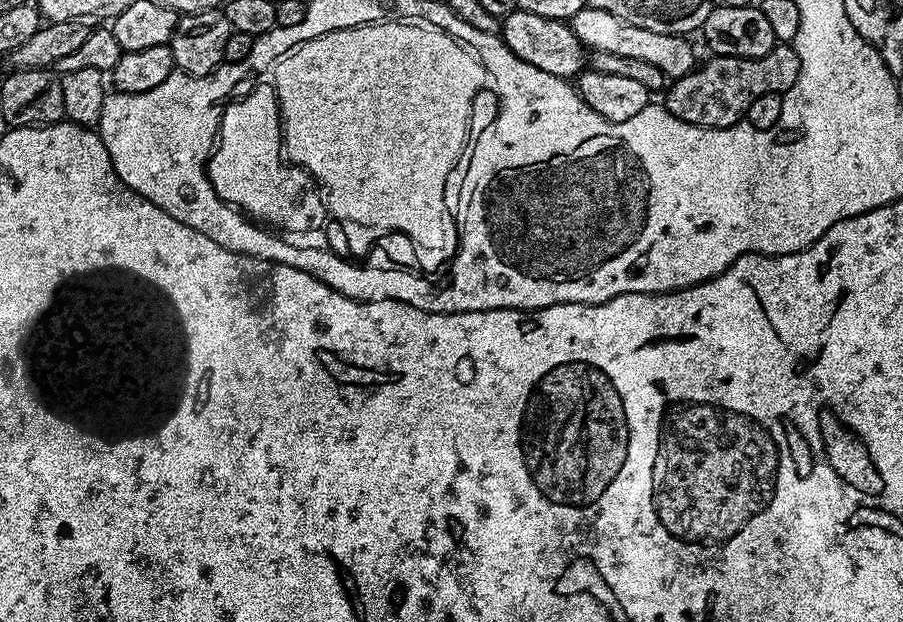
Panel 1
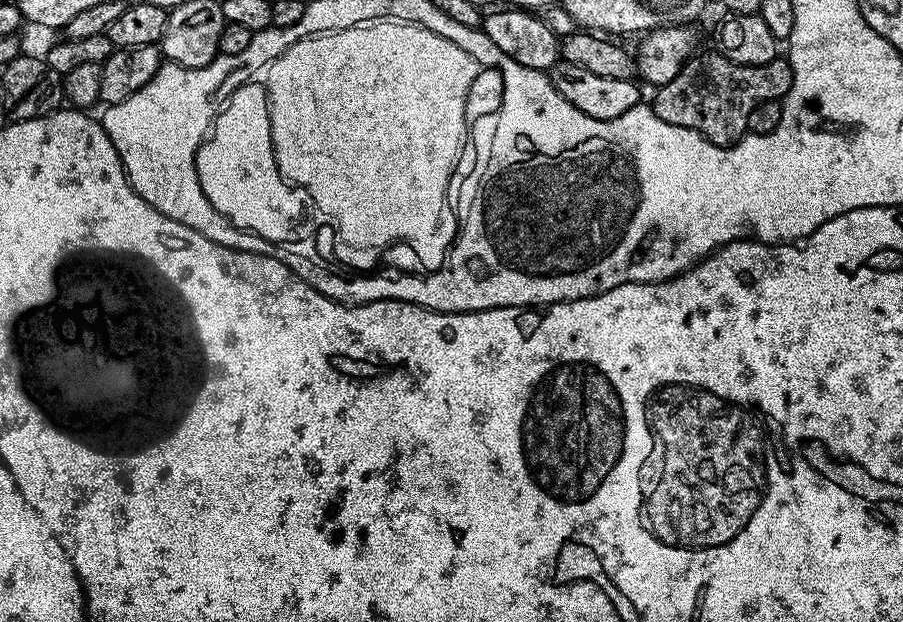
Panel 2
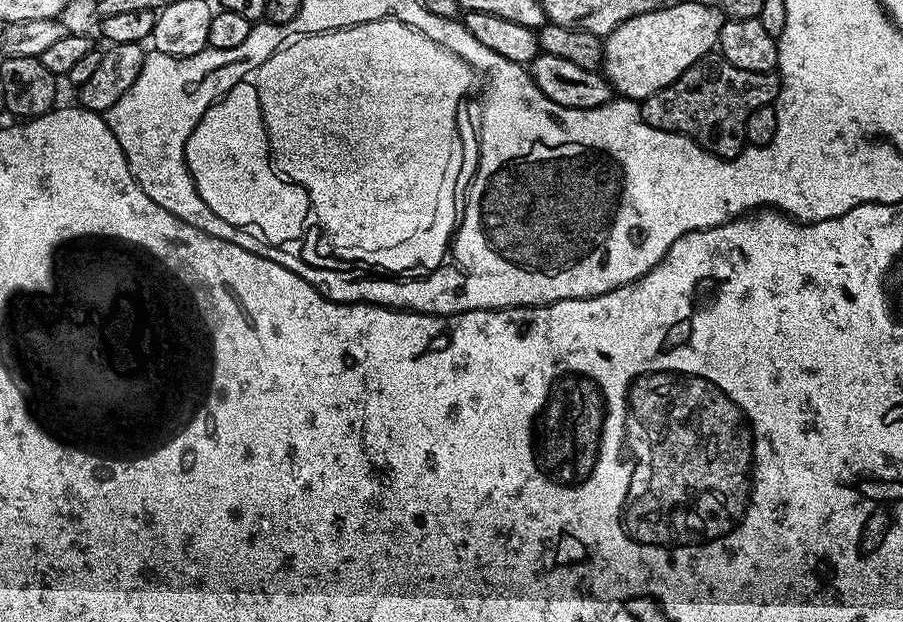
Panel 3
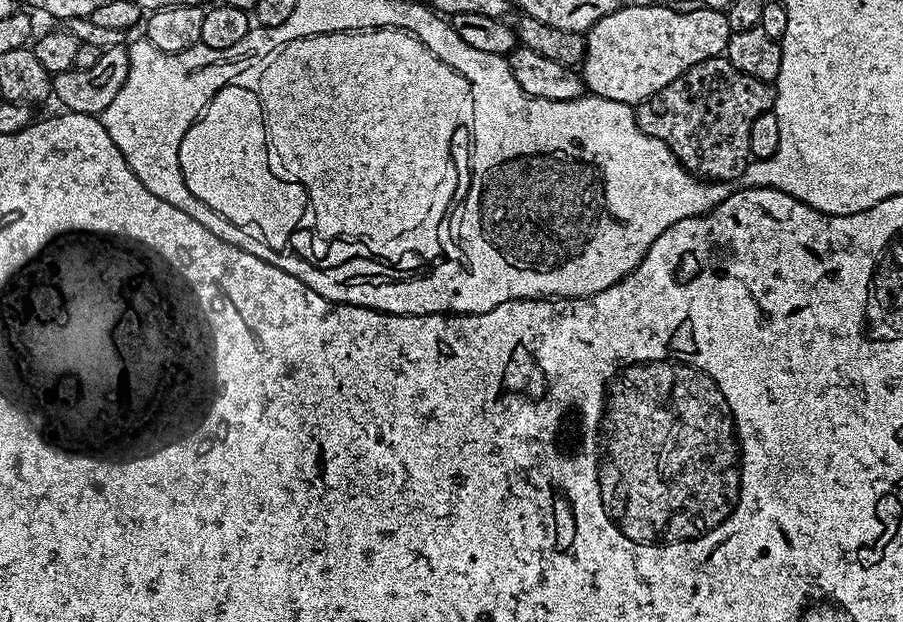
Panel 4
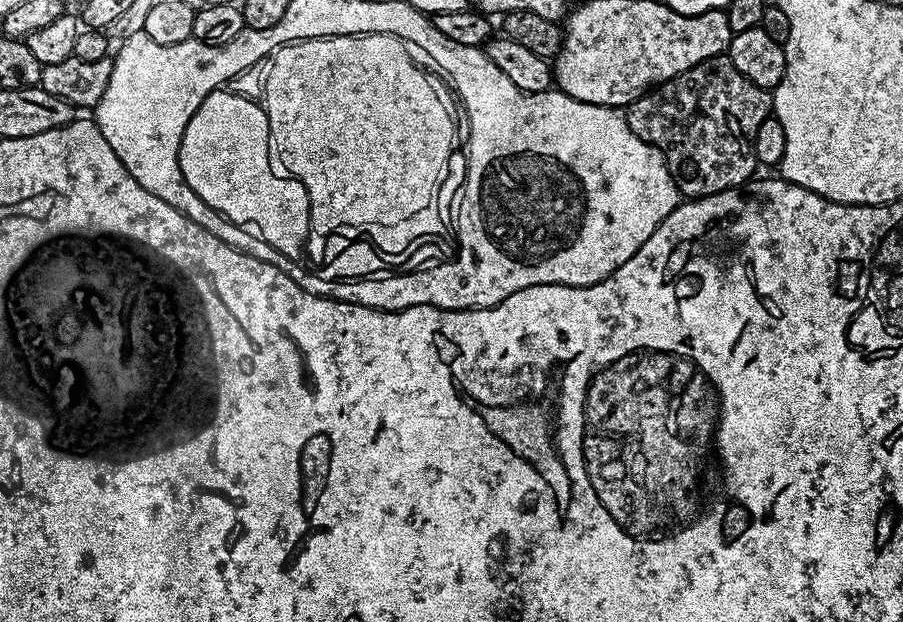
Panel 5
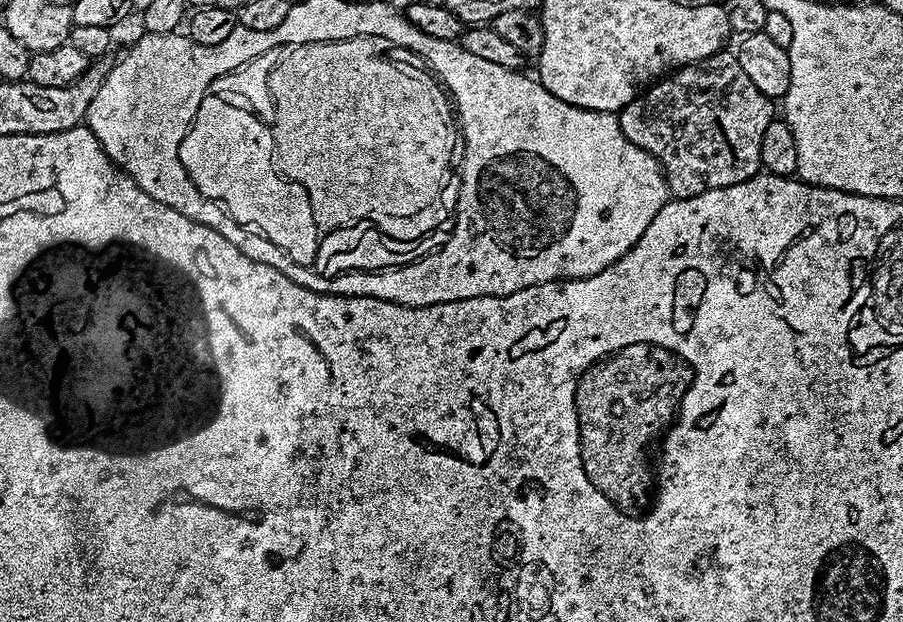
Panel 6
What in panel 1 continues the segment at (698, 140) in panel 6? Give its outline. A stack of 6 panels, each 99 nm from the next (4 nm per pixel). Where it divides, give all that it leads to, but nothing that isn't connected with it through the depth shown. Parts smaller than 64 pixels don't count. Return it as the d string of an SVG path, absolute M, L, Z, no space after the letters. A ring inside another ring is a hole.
M788 42L777 43L776 48L770 50L770 54L762 54L762 58L713 55L708 59L712 60L706 61L705 64L703 61L699 66L693 68L690 74L671 81L662 96L664 109L670 114L674 114L674 118L682 118L682 122L690 122L699 128L729 128L741 123L745 119L750 102L754 102L754 98L762 98L762 94L771 92L781 94L788 92L790 86L794 86L794 82L798 82L800 73L800 59L795 47Z

